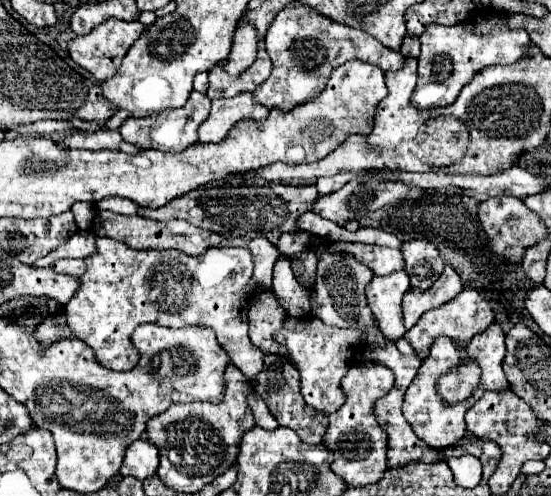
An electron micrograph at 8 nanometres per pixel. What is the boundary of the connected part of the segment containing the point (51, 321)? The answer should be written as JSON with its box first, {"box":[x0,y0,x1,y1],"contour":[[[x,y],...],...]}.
{"box":[37,308,75,348],"contour":[[[59,308],[55,314],[49,314],[39,326],[37,326],[37,342],[45,348],[45,346],[51,346],[59,340],[65,340],[65,338],[75,338],[75,334],[69,330],[67,326],[67,318],[65,318],[65,310]]]}

